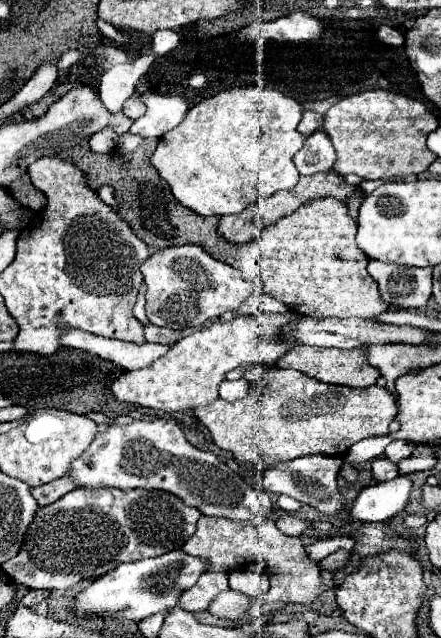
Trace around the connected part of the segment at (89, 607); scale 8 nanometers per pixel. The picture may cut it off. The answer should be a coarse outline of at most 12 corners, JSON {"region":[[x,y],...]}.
{"region":[[184,550],[120,564],[78,614],[140,622],[172,608],[208,562]]}

